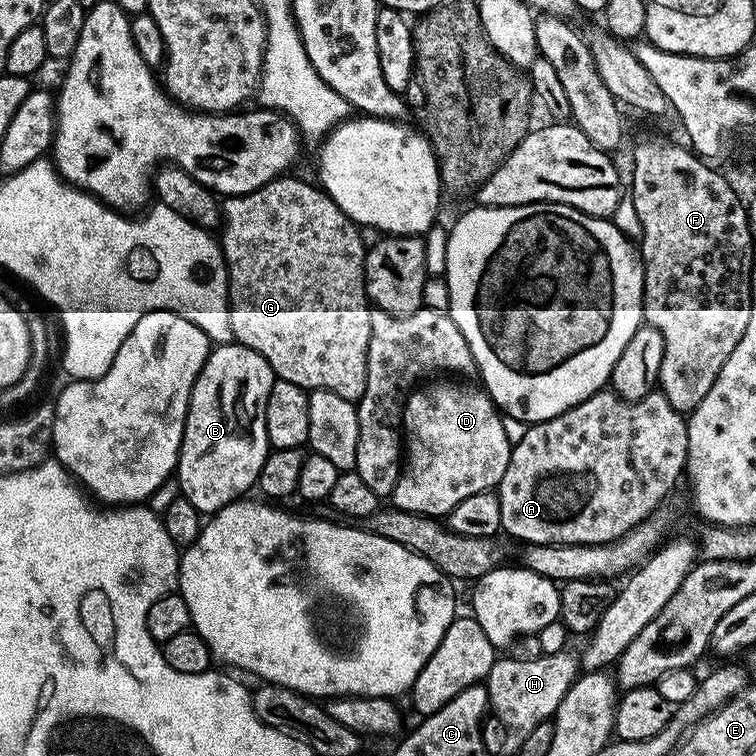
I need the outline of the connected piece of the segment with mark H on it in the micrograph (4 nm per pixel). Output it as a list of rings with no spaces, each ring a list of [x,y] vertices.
[[[571,651],[555,652],[549,656],[537,654],[533,660],[504,660],[497,658],[492,663],[492,669],[486,681],[488,689],[488,702],[490,705],[491,715],[496,715],[500,719],[500,724],[504,727],[504,744],[509,750],[515,750],[520,747],[524,741],[524,736],[534,730],[542,722],[552,720],[555,717],[558,706],[570,690],[570,686],[576,681],[578,675],[578,660],[575,655],[571,656]]]

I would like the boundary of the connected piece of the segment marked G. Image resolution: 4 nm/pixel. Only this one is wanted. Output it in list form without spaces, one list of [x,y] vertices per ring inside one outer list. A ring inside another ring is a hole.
[[[281,174],[275,180],[266,182],[266,186],[262,186],[253,192],[247,192],[241,196],[226,196],[222,200],[222,227],[218,232],[218,243],[221,252],[224,254],[224,264],[228,268],[228,309],[230,310],[230,330],[232,331],[232,339],[235,343],[246,346],[250,350],[254,350],[258,354],[262,354],[262,358],[266,358],[266,362],[272,368],[272,375],[275,379],[285,380],[286,382],[294,382],[294,386],[305,390],[315,390],[317,388],[325,388],[334,394],[342,394],[342,398],[359,402],[362,394],[366,390],[366,366],[368,365],[368,347],[370,346],[370,314],[372,308],[364,287],[364,257],[366,251],[366,241],[362,235],[361,229],[352,219],[349,218],[344,211],[332,199],[328,197],[328,193],[315,183],[307,184],[304,180],[295,180],[292,174]]]

